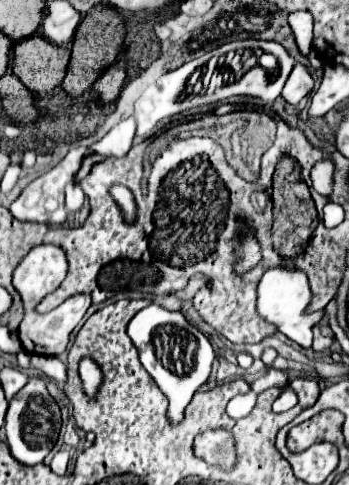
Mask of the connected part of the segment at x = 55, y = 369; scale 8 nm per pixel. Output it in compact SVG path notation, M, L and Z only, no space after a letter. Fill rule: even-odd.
M32 355L32 367L40 369L50 379L64 383L66 381L66 365L56 357L44 357L44 355Z

